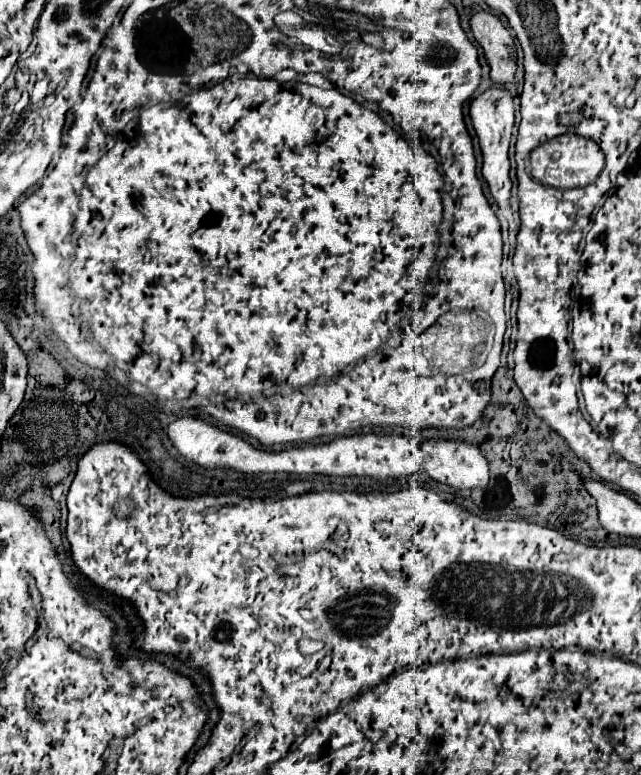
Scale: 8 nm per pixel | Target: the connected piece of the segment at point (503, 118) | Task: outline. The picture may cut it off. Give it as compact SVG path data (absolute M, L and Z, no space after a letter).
M495 86L485 90L483 94L475 96L469 104L469 116L475 128L475 134L479 138L479 146L483 152L483 178L489 184L489 190L493 198L499 202L501 210L509 208L509 196L511 196L511 180L509 180L509 140L513 132L513 122L515 122L515 108L513 108L513 96L509 90Z

